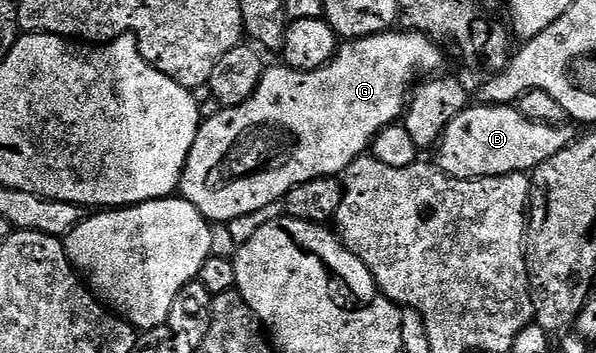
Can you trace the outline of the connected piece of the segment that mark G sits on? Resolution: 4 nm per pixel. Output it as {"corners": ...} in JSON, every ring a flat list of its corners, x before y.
{"corners":[[388,32,385,34,374,34,368,38,356,38,347,40,338,47,337,53,331,61,327,62,321,68,316,70,293,70,286,64,278,64,272,68,264,69,261,80,249,96,240,106,228,106,220,109,220,114,215,114,211,119,204,121,197,132,197,140,193,140,193,148,187,157,187,163,183,169,183,179,179,182,179,190,182,197,186,198,189,204,193,204,203,217,212,224,228,224,234,218,245,216,249,213,255,213,259,209,265,208,274,202,283,200,287,197,295,186,301,186,306,182,313,181,315,178,334,178,342,175,351,165,364,157,371,149,371,143,375,141,376,136,386,129,387,126,394,126,404,117,408,108,408,101,412,96,413,87,416,85,418,74,421,76,431,76,443,69,443,54,440,43,433,38,428,38,426,34,416,34,414,32]]}

